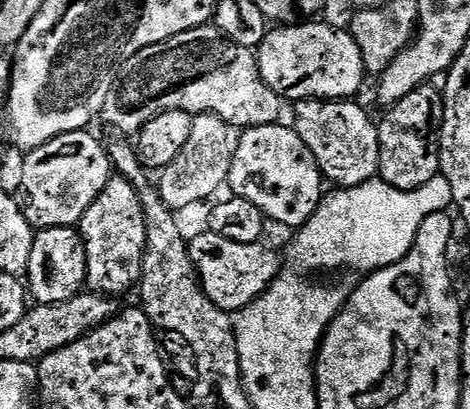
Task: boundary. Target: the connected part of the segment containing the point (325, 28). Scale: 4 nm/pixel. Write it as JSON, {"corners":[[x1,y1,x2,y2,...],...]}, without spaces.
{"corners":[[286,23,281,27,274,27,267,32,261,45,256,49,258,70,268,85,280,98,290,103,299,101,320,101,333,103,354,99,361,91,362,84,368,81,360,47,356,39,345,28,333,29,330,25,314,25,318,23,306,23,310,25,298,25,299,23]]}

